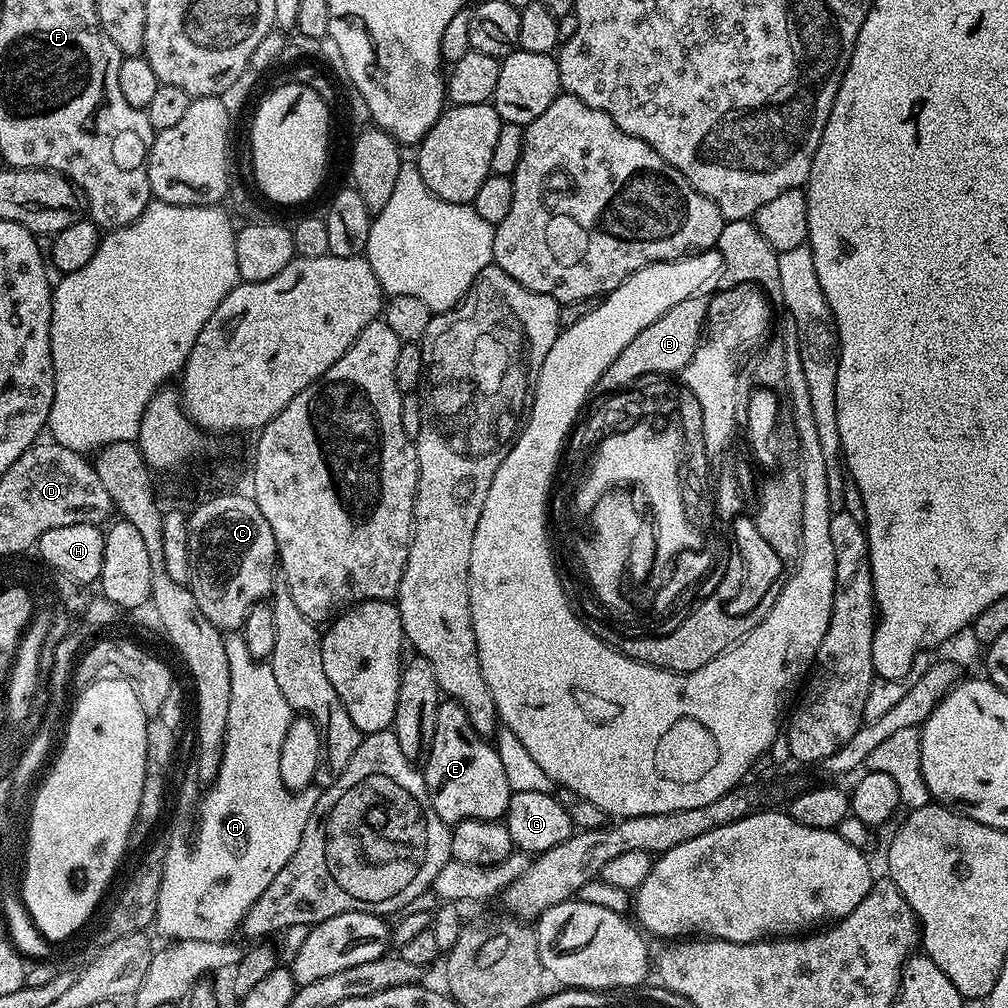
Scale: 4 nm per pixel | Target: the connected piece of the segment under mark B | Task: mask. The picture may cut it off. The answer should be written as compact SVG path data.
M699 299L683 300L678 302L678 306L670 306L670 310L666 310L666 314L658 318L658 322L646 326L646 330L642 330L642 334L638 334L638 338L634 338L634 342L630 342L630 346L626 346L626 350L622 350L622 354L618 354L614 362L610 362L602 378L598 378L597 388L621 389L622 384L633 376L639 376L640 372L680 368L680 364L684 364L688 356L694 356L694 350L700 344L704 320L708 316L708 300Z

